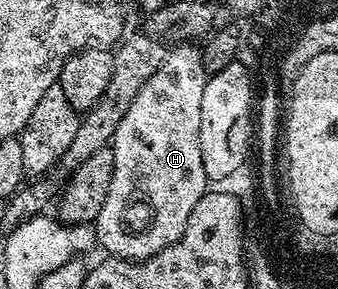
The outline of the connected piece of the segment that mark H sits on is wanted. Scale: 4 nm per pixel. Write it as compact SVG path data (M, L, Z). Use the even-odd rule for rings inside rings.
M182 43L171 48L162 58L162 65L154 72L152 79L140 87L136 99L132 99L132 107L128 107L124 119L120 119L120 127L116 127L116 135L112 142L114 166L112 167L112 187L108 187L108 199L104 199L104 207L100 207L100 215L94 220L94 235L99 246L103 245L111 257L121 257L128 261L145 261L154 257L164 247L176 243L200 199L208 191L208 182L204 175L204 159L200 159L200 99L204 99L206 86L206 65L202 62L202 51L197 44Z

